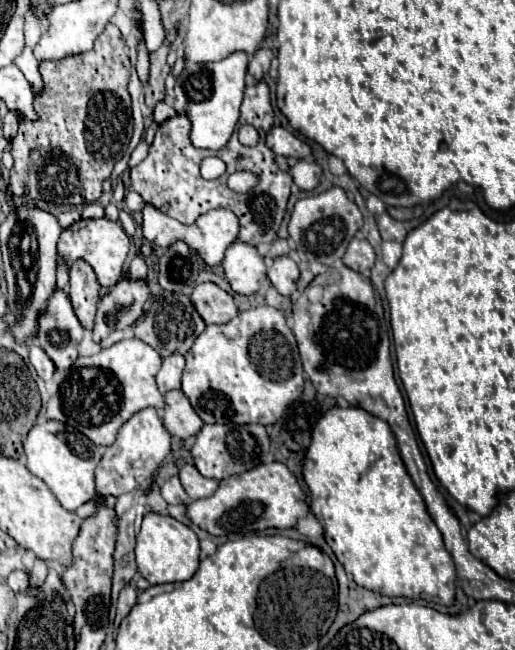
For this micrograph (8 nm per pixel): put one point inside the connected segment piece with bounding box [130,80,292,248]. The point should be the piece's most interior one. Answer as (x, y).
(169, 179)

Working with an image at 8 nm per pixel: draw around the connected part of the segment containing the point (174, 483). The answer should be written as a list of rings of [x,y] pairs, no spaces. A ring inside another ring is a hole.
[[[172,476],[172,478],[168,478],[168,480],[164,482],[164,486],[162,486],[162,498],[164,498],[168,504],[188,504],[188,502],[190,502],[190,498],[188,498],[188,494],[184,492],[178,476]]]

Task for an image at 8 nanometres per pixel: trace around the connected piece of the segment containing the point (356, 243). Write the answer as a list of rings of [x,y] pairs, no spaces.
[[[354,238],[348,244],[348,250],[342,258],[342,262],[348,268],[352,268],[356,272],[362,272],[362,274],[366,274],[374,266],[374,260],[376,260],[376,252],[370,246],[370,242],[368,240],[358,240],[358,238]]]

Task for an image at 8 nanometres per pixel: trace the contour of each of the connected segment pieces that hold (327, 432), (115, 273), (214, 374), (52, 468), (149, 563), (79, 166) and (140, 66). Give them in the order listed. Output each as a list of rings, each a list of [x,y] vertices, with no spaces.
[[[334,406],[330,410],[326,410],[314,424],[314,430],[312,430],[312,442],[306,450],[306,456],[304,456],[304,466],[302,466],[302,476],[304,476],[304,482],[308,484],[310,488],[310,512],[322,522],[324,526],[324,536],[326,536],[326,542],[328,546],[332,548],[332,552],[336,554],[336,558],[340,560],[340,564],[344,566],[344,570],[354,578],[356,584],[364,586],[364,588],[370,588],[374,592],[382,592],[382,594],[388,594],[388,596],[404,596],[404,598],[424,598],[424,600],[432,600],[436,604],[452,604],[454,602],[454,582],[456,582],[456,570],[454,570],[454,562],[452,562],[452,556],[450,552],[444,548],[444,542],[442,542],[442,534],[440,530],[436,528],[436,524],[432,522],[426,506],[424,506],[424,500],[420,496],[420,492],[416,490],[412,478],[408,476],[406,468],[404,468],[404,462],[400,458],[400,452],[398,452],[398,446],[396,446],[396,438],[390,430],[390,426],[380,420],[378,416],[362,410],[360,406]]]
[[[106,218],[80,220],[62,232],[62,236],[58,240],[58,260],[56,262],[72,268],[72,264],[76,260],[86,260],[92,266],[92,270],[96,272],[98,282],[104,288],[110,288],[120,280],[128,252],[130,252],[130,238],[118,222],[110,222]]]
[[[256,306],[246,312],[238,312],[228,324],[206,326],[204,332],[196,338],[194,346],[188,350],[186,368],[182,374],[182,392],[190,400],[192,408],[204,422],[218,424],[274,424],[284,410],[302,394],[302,368],[294,362],[292,348],[288,340],[294,340],[294,334],[278,308]]]
[[[46,420],[30,430],[24,440],[24,450],[28,458],[28,470],[46,482],[46,486],[54,492],[54,496],[66,510],[76,512],[76,508],[80,508],[96,494],[94,468],[98,466],[102,454],[100,448],[92,444],[84,434],[76,432],[74,428],[68,428],[62,422]]]
[[[146,514],[142,522],[142,530],[136,538],[136,564],[138,572],[150,584],[166,584],[166,582],[184,582],[192,578],[200,564],[200,546],[196,534],[184,526],[182,522],[160,516],[160,514]]]
[[[106,24],[90,52],[38,64],[44,82],[44,90],[34,96],[38,120],[28,120],[20,110],[14,110],[20,120],[18,134],[10,142],[14,156],[10,190],[14,196],[46,200],[58,206],[80,206],[100,198],[102,182],[110,178],[114,164],[124,156],[132,138],[124,48],[126,42],[118,26]]]
[[[140,42],[142,46],[138,46],[138,60],[136,60],[136,72],[138,72],[138,78],[142,80],[142,84],[146,82],[148,78],[148,50],[144,46],[144,42]]]

